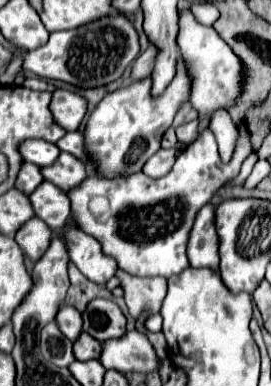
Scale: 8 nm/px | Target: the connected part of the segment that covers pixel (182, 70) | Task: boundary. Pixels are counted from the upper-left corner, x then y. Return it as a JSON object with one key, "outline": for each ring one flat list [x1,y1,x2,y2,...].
{"outline":[[179,57,179,67,175,79,169,83,161,97,151,95,151,77,139,79,135,83,125,83,117,91,109,93,91,113,85,127,85,147,97,163,99,175,115,177,125,173,137,173,143,169,145,161,155,155,161,147,163,133,171,127,179,107,189,101,191,95,191,73,187,71,185,59]]}

